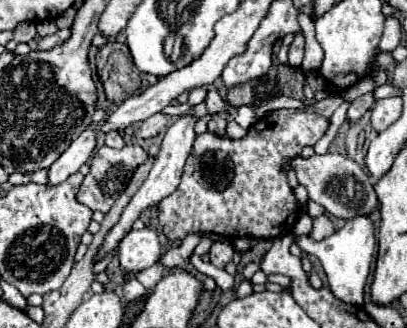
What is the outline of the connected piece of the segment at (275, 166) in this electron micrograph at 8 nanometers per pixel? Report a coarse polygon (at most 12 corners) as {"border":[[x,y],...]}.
{"border":[[313,109],[243,139],[197,135],[157,205],[167,239],[275,239],[293,227],[285,165],[325,135]]}

